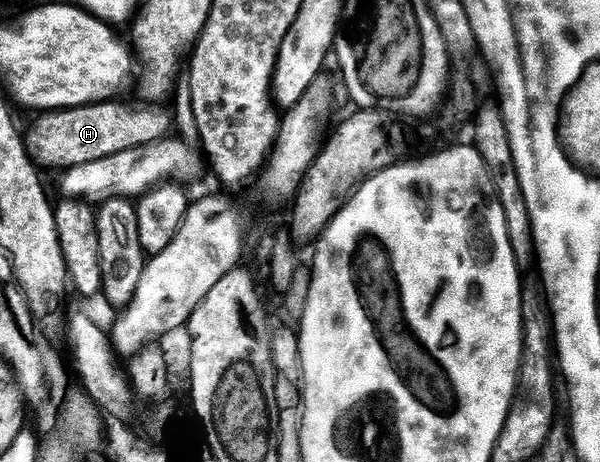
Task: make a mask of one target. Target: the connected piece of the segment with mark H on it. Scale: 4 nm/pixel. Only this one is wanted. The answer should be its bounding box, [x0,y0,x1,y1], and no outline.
[24,102,172,170]

